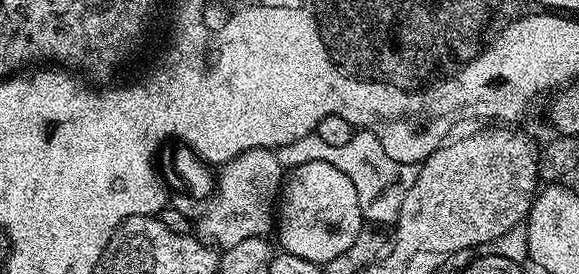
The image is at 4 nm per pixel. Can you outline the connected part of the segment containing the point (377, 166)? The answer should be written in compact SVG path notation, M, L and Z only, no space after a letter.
M363 130L353 131L346 146L335 148L313 134L306 138L298 138L296 142L286 142L286 146L275 149L275 153L278 162L286 170L297 168L306 162L330 162L338 166L338 170L342 170L342 174L346 174L346 178L354 182L354 188L358 192L359 209L362 210L365 221L376 222L378 224L375 225L378 226L384 226L380 224L386 222L395 223L399 216L399 203L403 195L414 186L420 173L420 164L394 162L394 158L390 158L386 150L382 150L382 142L378 142L374 134Z

